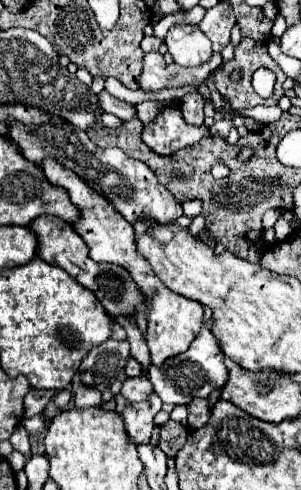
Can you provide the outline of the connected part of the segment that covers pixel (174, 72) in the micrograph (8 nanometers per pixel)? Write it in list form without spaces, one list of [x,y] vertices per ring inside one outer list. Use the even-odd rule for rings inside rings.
[[[214,52],[211,59],[195,69],[183,69],[179,65],[165,65],[161,53],[145,53],[143,55],[143,73],[141,73],[141,89],[169,89],[169,87],[183,87],[195,85],[199,87],[201,81],[213,73],[223,63],[221,53]]]

